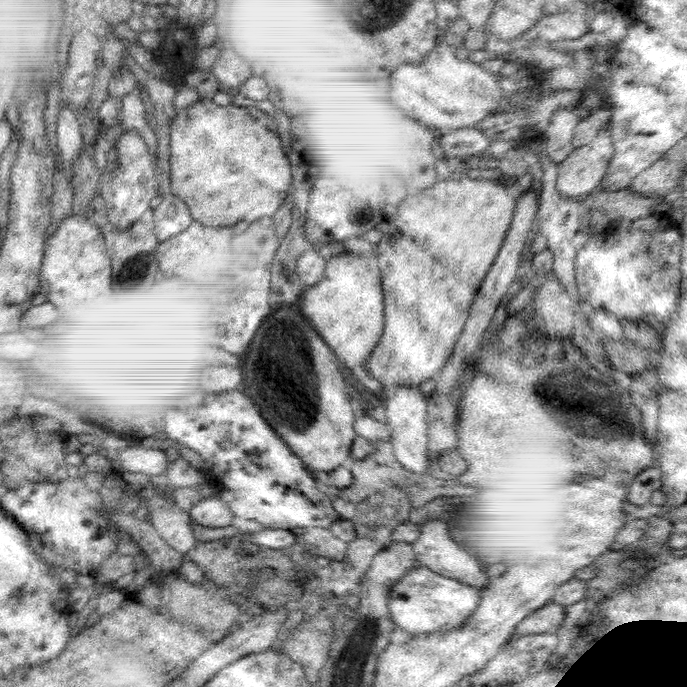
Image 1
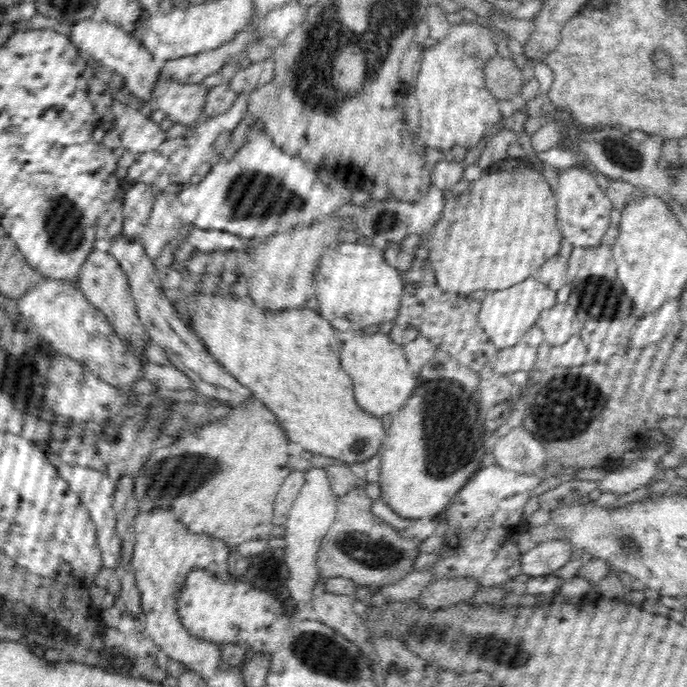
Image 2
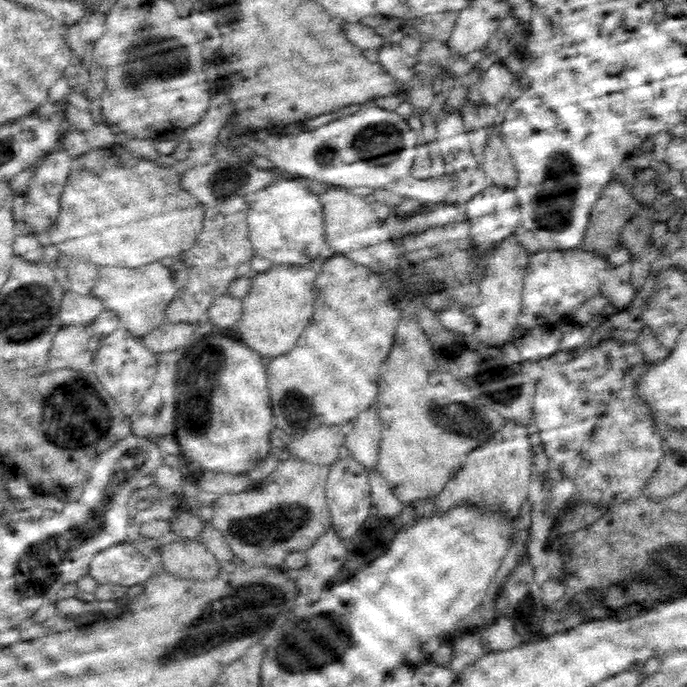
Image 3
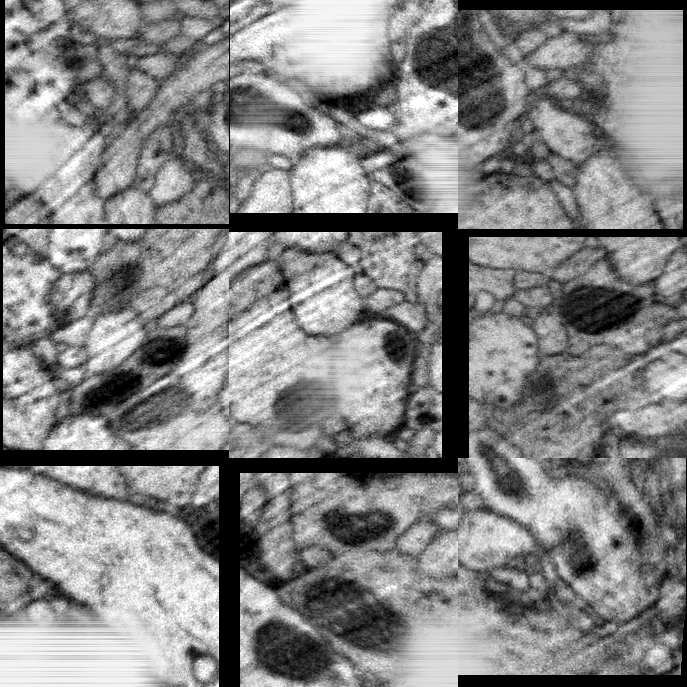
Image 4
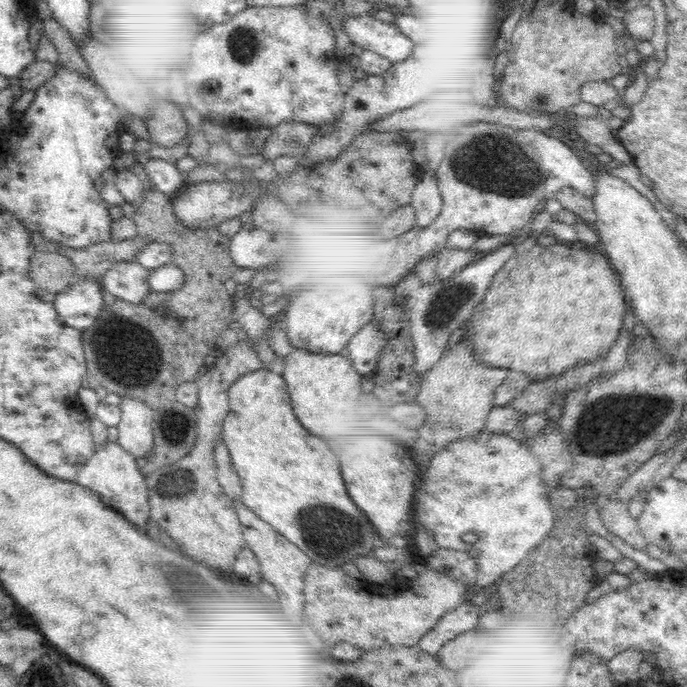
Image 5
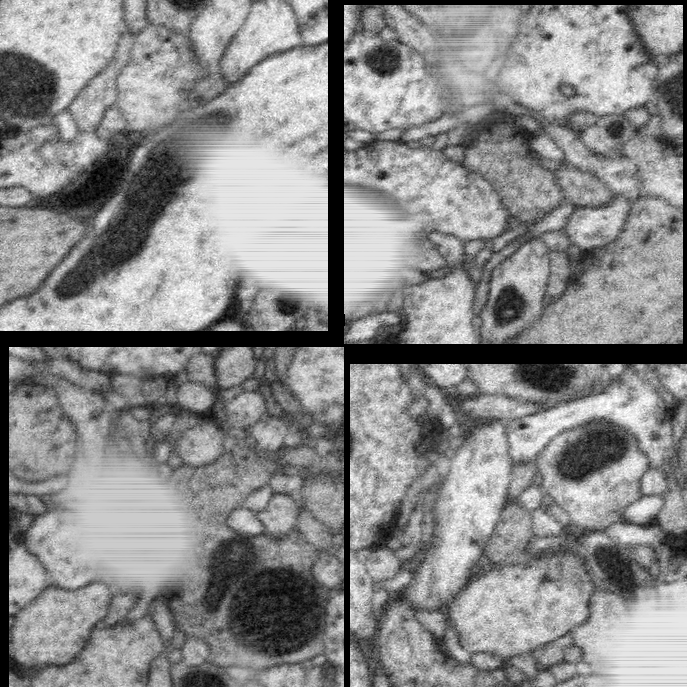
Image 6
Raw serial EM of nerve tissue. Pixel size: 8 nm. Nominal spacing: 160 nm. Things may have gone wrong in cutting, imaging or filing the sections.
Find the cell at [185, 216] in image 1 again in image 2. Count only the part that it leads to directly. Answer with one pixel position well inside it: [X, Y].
[554, 270]

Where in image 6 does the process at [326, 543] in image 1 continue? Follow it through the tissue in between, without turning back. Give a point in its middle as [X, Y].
[580, 188]

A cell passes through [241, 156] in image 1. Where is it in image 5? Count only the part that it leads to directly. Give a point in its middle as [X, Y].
[553, 305]

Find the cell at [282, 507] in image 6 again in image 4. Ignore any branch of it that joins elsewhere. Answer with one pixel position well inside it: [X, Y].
[130, 216]

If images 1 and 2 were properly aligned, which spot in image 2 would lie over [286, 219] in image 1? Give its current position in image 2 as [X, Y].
[430, 308]

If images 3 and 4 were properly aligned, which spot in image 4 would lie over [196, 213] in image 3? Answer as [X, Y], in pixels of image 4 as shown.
[420, 201]

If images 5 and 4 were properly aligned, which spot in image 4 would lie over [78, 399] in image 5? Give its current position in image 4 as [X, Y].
[48, 349]

